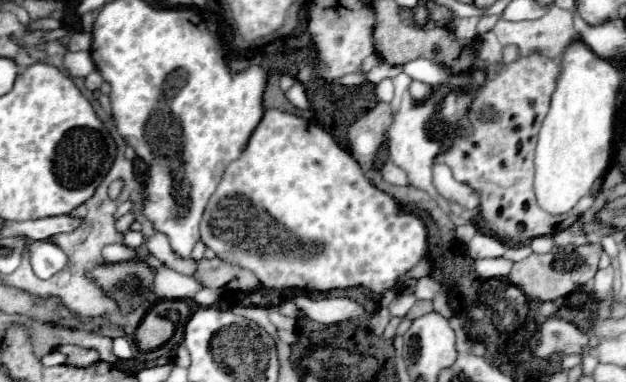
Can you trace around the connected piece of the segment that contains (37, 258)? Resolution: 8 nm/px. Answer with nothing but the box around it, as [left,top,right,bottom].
[27,241,69,279]

